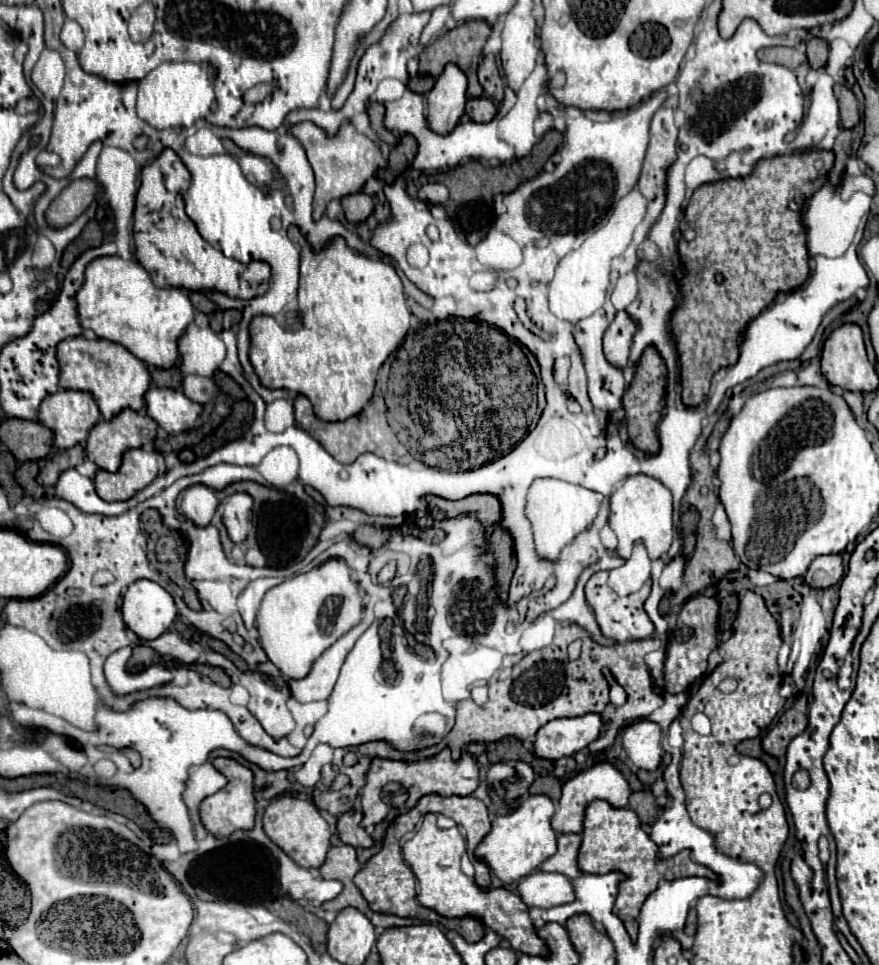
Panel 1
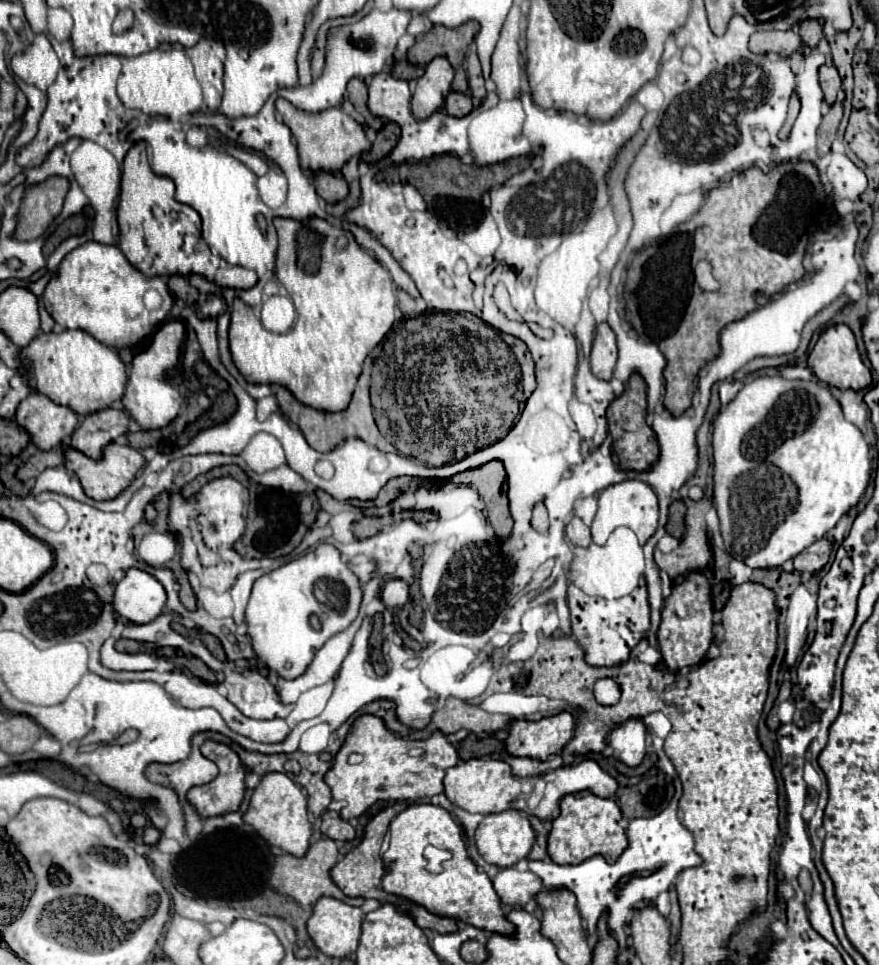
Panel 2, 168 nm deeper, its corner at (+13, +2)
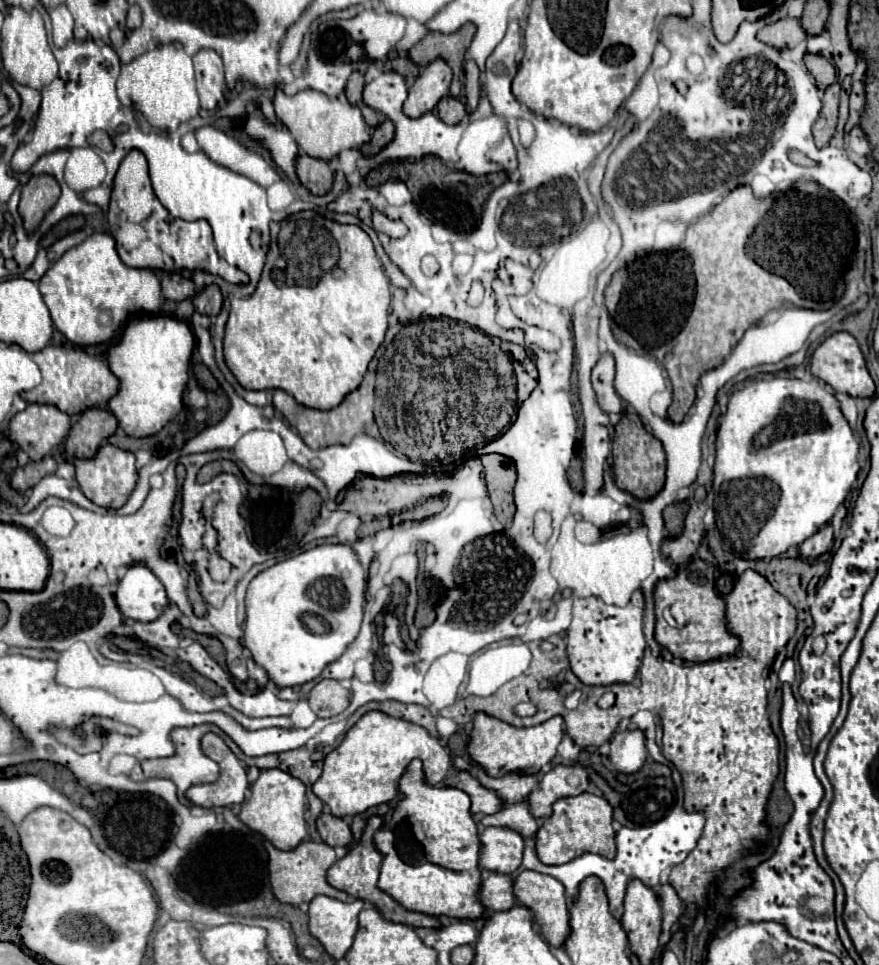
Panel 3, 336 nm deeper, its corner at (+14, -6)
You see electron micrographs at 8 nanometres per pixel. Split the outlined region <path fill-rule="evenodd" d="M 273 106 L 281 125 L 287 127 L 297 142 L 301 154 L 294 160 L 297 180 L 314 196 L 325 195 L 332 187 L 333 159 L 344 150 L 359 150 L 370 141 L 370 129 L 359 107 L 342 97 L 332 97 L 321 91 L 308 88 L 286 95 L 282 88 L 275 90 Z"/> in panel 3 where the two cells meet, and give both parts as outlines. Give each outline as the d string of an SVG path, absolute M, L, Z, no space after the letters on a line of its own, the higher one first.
M282 88L275 90L273 106L281 125L287 127L297 142L301 154L332 162L344 150L359 150L370 141L370 129L359 107L342 97L332 97L308 88L286 95Z
M299 154L294 160L297 180L314 196L325 195L332 187L331 163L310 155Z

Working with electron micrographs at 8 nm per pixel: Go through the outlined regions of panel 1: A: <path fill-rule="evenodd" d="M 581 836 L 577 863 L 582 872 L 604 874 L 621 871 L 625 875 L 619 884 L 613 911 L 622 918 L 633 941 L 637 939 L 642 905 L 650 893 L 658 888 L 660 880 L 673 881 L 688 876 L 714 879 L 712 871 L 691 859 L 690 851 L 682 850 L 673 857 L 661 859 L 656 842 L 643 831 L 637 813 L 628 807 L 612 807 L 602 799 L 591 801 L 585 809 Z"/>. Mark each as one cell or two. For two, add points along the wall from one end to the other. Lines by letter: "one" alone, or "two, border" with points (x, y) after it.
A: one

